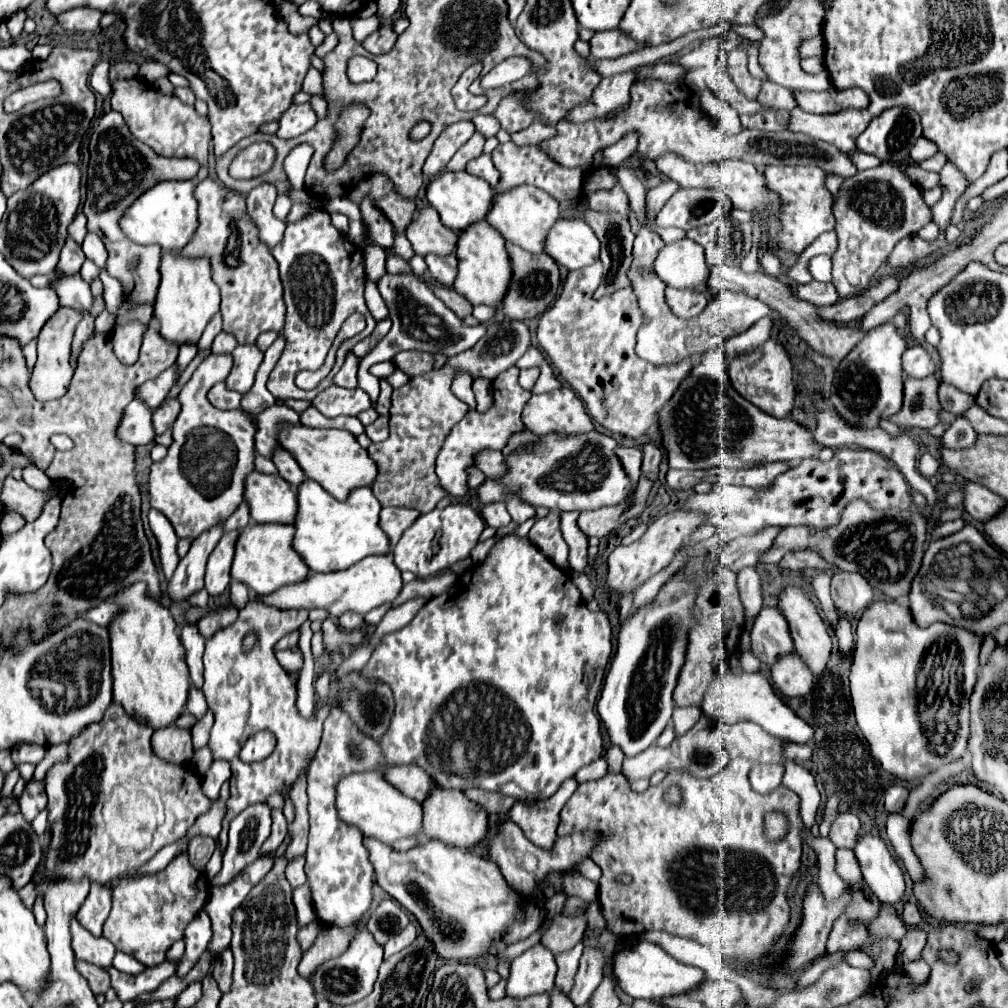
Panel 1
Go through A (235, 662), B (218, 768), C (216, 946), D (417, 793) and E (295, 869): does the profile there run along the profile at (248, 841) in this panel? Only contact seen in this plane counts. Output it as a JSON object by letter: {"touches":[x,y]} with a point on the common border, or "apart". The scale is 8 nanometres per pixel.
{"A":{"touches":[235,816]},"B":"apart","C":{"touches":[236,875]},"D":"apart","E":"apart"}

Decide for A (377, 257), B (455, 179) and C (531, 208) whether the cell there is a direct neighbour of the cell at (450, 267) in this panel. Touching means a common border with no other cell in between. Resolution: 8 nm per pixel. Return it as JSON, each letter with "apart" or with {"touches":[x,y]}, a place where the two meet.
{"A":"apart","B":"apart","C":"apart"}

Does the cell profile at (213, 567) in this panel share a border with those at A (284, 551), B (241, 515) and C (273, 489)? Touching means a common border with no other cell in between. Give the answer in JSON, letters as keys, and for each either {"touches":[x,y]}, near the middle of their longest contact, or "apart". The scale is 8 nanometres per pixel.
{"A":{"touches":[234,555]},"B":{"touches":[232,528]},"C":"apart"}

